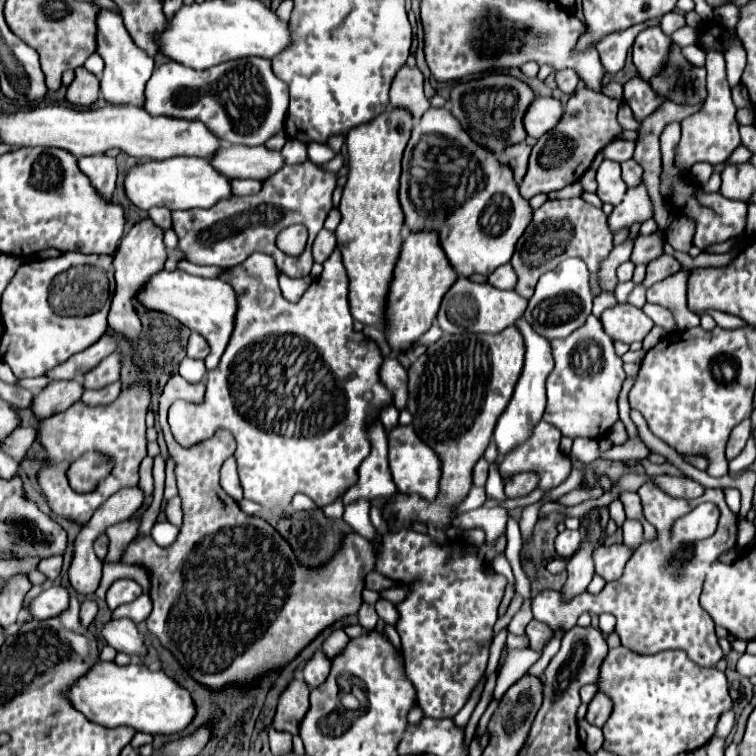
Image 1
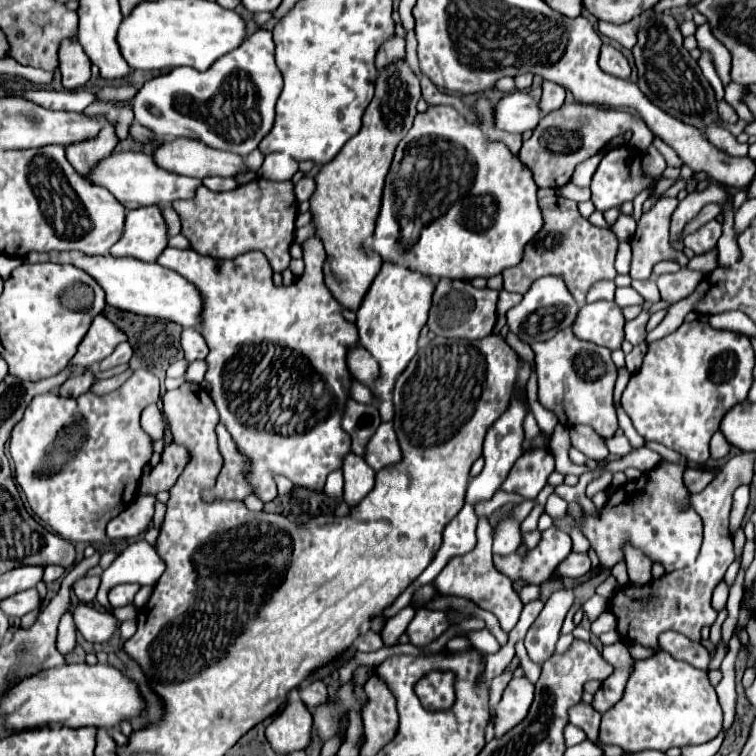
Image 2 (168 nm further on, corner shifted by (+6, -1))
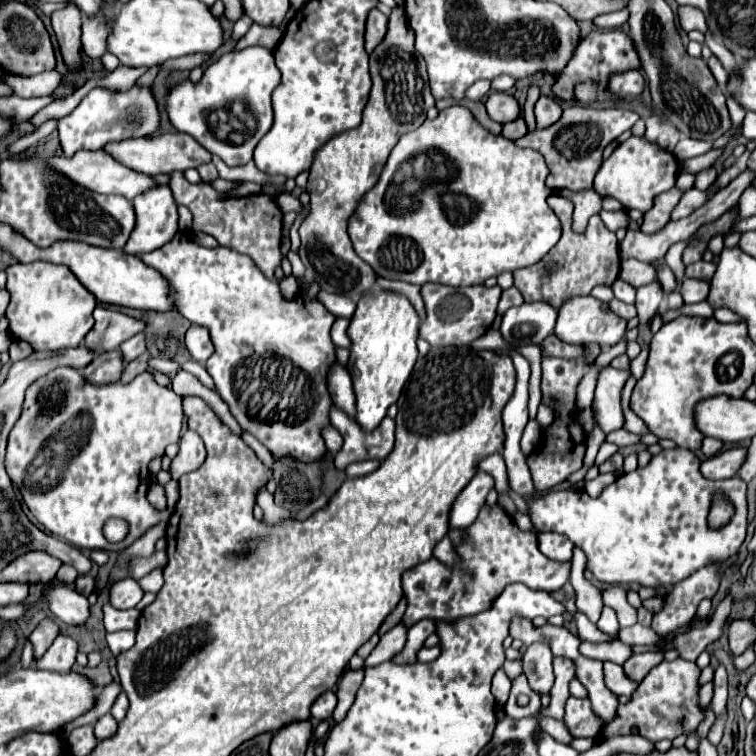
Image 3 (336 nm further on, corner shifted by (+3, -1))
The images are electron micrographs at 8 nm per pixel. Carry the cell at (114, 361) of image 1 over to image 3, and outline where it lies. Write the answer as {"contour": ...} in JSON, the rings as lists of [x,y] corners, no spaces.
{"contour":[[[137,333],[135,337],[127,339],[119,349],[121,349],[125,361],[137,359],[141,353],[145,353],[145,333]]]}

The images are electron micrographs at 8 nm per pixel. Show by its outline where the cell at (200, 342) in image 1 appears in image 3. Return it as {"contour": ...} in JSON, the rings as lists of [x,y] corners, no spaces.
{"contour":[[[191,325],[187,335],[185,335],[185,345],[191,353],[191,357],[195,361],[199,361],[201,365],[213,355],[213,343],[209,339],[209,331],[205,331],[205,327],[197,327],[197,325]]]}

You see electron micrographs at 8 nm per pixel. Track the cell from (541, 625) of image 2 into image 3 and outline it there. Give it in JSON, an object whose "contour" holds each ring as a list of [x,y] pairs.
{"contour":[[[535,643],[527,647],[523,655],[523,673],[529,679],[529,687],[537,691],[537,695],[547,695],[553,685],[553,655],[549,645]]]}

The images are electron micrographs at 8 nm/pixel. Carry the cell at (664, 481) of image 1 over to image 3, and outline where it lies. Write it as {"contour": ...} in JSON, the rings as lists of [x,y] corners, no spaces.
{"contour":[[[733,447],[725,449],[713,457],[707,457],[701,463],[701,473],[707,479],[729,479],[735,477],[737,471],[741,469],[741,463],[745,463],[747,447]]]}

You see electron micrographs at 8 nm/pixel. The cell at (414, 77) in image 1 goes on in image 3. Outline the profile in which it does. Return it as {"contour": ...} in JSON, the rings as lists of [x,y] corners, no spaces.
{"contour":[[[379,9],[369,11],[367,23],[365,23],[365,49],[367,49],[367,53],[371,53],[373,47],[377,47],[377,43],[385,37],[385,31],[387,31],[387,15],[383,15]]]}

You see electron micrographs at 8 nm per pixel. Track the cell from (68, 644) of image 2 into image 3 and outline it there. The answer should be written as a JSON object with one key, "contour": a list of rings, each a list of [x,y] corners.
{"contour":[[[57,635],[53,645],[35,663],[37,663],[37,669],[69,673],[75,663],[75,657],[77,657],[77,643],[67,635]]]}

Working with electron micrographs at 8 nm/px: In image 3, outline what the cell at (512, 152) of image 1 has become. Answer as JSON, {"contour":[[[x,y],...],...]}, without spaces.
{"contour":[[[519,117],[519,119],[513,121],[513,123],[505,123],[505,125],[503,125],[503,135],[509,137],[509,139],[519,139],[519,137],[523,137],[525,133],[527,133],[527,123],[525,123],[523,117]]]}

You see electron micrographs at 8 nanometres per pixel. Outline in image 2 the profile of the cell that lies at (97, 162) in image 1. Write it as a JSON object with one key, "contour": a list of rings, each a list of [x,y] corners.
{"contour":[[[104,125],[96,139],[74,143],[74,145],[66,147],[66,157],[68,157],[70,165],[80,175],[86,177],[86,171],[90,171],[90,167],[94,167],[94,163],[98,163],[98,159],[106,159],[106,155],[112,153],[116,143],[118,143],[118,137],[114,133],[114,127]]]}

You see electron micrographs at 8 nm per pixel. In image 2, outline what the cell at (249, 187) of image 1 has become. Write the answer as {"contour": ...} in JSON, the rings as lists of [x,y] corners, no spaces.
{"contour":[[[206,177],[204,181],[204,187],[216,191],[216,193],[222,193],[222,191],[232,191],[232,189],[238,189],[240,185],[236,183],[236,179],[224,179],[224,177]]]}

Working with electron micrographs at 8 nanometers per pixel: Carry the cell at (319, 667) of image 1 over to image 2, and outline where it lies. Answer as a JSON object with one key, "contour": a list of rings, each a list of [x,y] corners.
{"contour":[[[312,681],[306,687],[302,687],[298,693],[300,699],[308,705],[308,709],[314,709],[318,703],[324,703],[328,699],[328,689],[322,681]]]}

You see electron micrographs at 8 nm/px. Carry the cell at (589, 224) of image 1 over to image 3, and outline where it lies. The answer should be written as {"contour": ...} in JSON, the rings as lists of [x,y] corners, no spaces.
{"contour":[[[551,195],[547,199],[549,207],[555,211],[563,225],[563,235],[559,243],[533,267],[517,269],[513,273],[515,287],[521,291],[527,303],[531,301],[549,301],[553,307],[559,307],[565,299],[575,295],[589,295],[593,287],[597,285],[613,285],[613,281],[619,277],[619,243],[615,233],[611,233],[599,215],[593,215],[589,219],[587,231],[583,235],[573,233],[571,229],[571,215],[573,215],[573,203],[561,195]]]}

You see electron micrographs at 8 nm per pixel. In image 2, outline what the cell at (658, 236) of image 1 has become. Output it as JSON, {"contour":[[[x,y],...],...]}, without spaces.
{"contour":[[[660,197],[658,203],[642,215],[642,219],[638,221],[638,229],[630,241],[632,245],[632,269],[630,269],[630,277],[632,279],[648,279],[652,273],[652,267],[660,261],[676,261],[678,265],[687,265],[688,257],[682,251],[676,251],[674,247],[670,247],[670,215],[674,213],[674,209],[678,207],[678,199],[676,197]]]}

